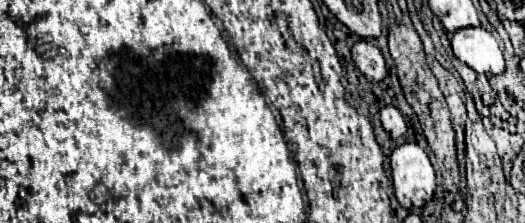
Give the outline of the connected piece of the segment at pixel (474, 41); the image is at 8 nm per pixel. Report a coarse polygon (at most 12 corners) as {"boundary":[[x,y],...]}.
{"boundary":[[482,27],[452,33],[454,57],[476,73],[498,75],[504,57]]}

